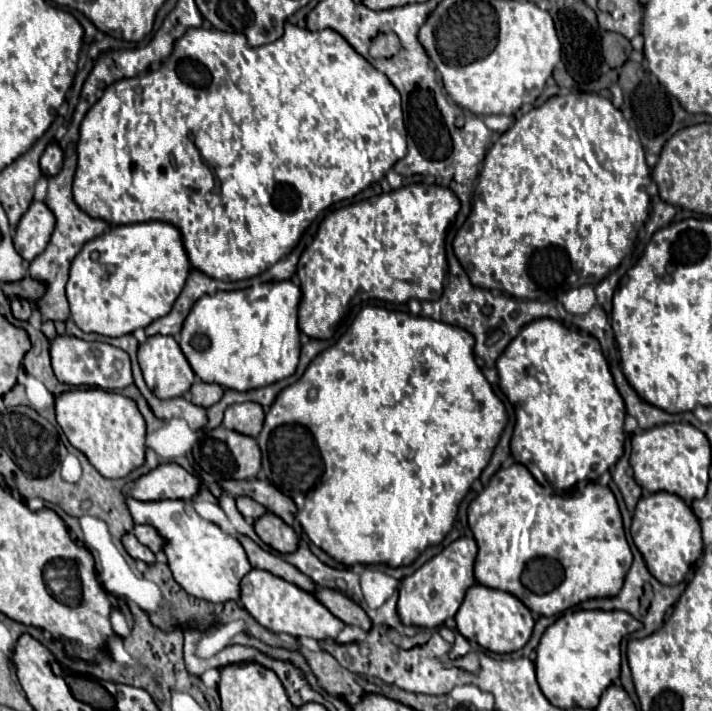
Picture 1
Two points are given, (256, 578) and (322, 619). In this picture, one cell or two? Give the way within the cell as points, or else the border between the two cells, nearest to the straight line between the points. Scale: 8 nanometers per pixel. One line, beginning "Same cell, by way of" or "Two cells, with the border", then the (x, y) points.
Same cell, by way of (263, 574), (277, 599), (277, 609), (299, 610), (316, 622)

